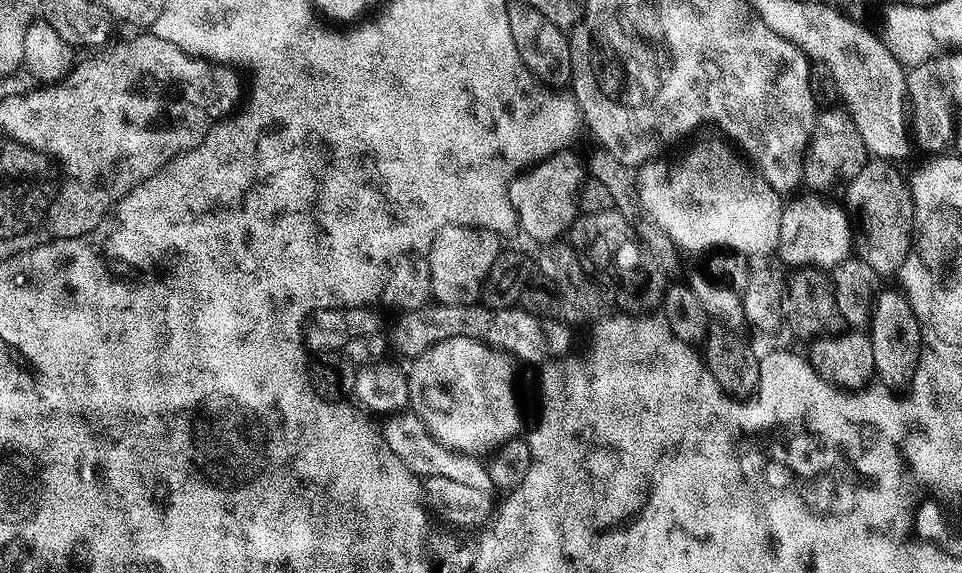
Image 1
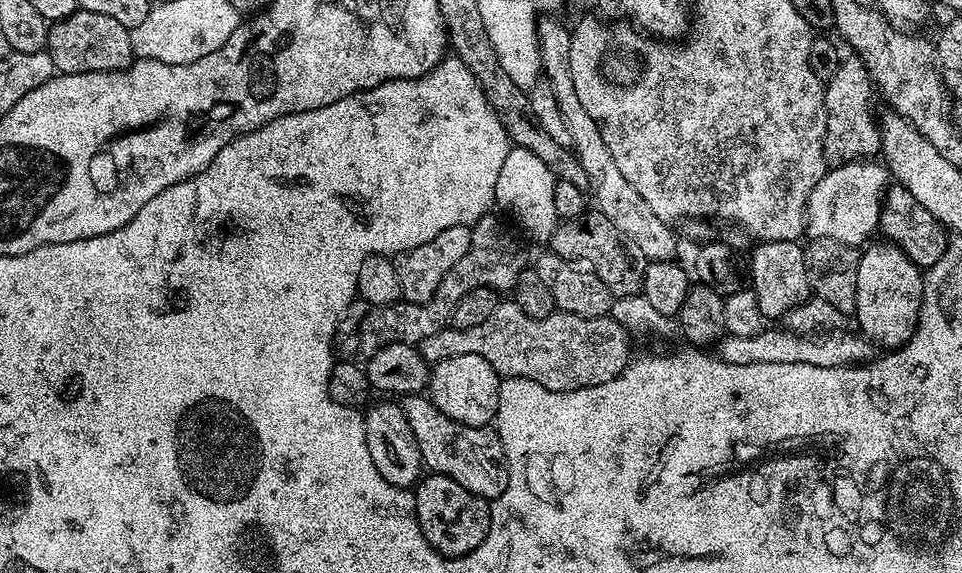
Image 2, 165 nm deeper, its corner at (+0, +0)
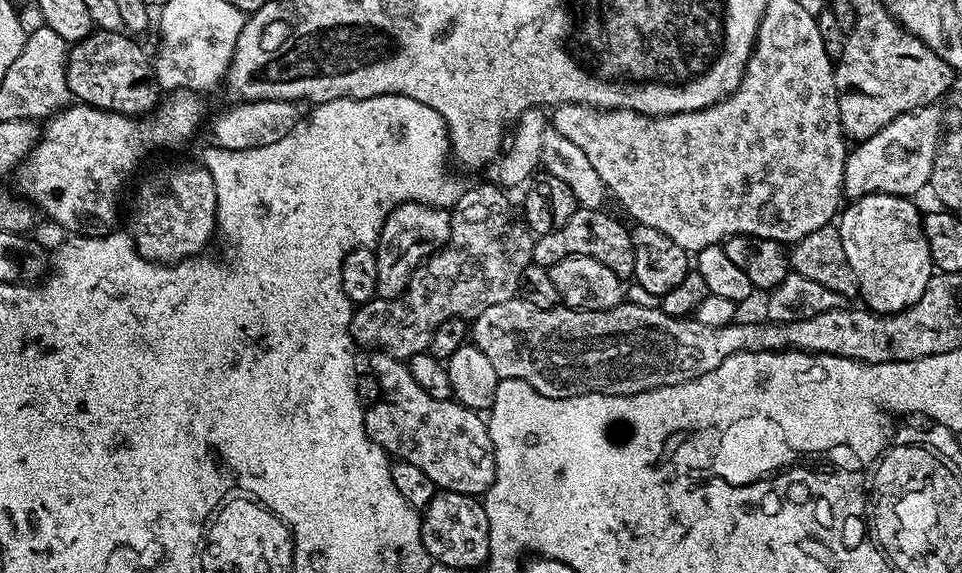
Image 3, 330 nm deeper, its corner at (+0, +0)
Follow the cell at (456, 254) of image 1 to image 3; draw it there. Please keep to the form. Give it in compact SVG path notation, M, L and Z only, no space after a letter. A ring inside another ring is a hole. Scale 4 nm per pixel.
M400 204L389 212L386 222L376 239L374 251L378 262L376 295L382 300L403 297L408 279L418 265L436 255L452 237L452 214L447 208L431 208L429 204Z

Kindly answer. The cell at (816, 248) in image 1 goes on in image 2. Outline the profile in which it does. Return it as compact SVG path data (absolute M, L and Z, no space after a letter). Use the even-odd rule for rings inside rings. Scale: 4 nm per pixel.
M875 159L851 160L849 164L837 164L829 167L824 176L814 186L814 190L808 199L808 205L804 211L806 217L806 232L809 237L830 238L834 242L851 244L853 246L864 246L869 243L868 235L874 233L880 226L880 202L890 184L890 173L883 163Z

